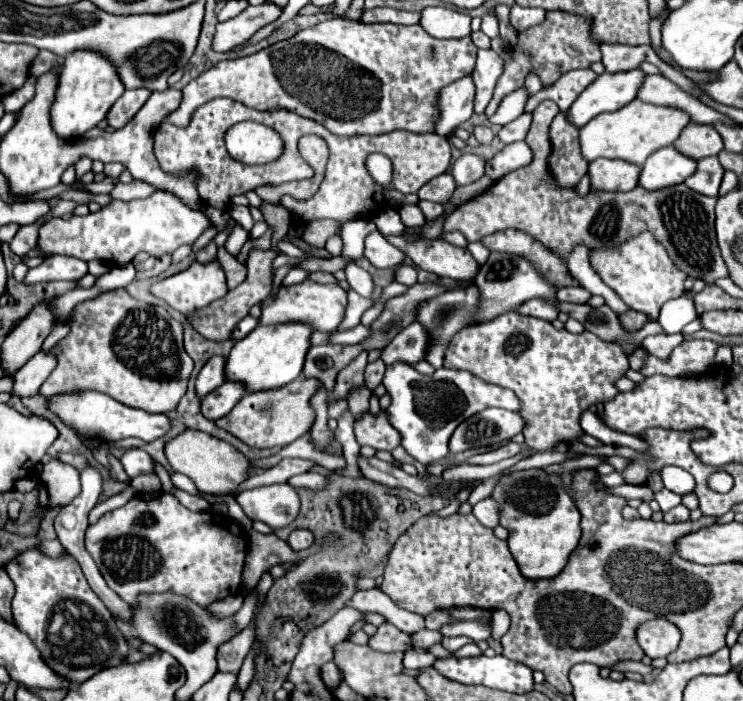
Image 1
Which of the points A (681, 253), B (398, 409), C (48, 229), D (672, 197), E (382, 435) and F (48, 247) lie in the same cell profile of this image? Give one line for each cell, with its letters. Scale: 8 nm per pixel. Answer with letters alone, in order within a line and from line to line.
A D
B
C F
E

